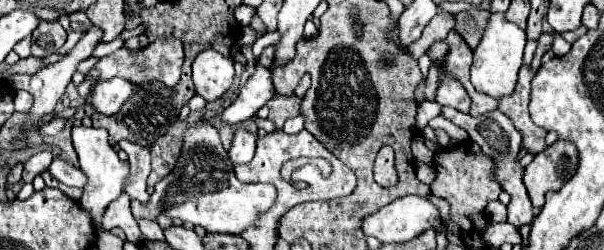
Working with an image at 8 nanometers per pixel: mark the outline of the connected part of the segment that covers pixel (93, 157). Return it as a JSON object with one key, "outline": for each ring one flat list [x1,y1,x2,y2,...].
{"outline":[[73,127,73,147,79,157,81,171,89,177,89,183,83,187,83,197,81,197,81,207,91,213,97,231,101,229,101,217,111,201,115,201,121,191,123,191,123,179,129,175,129,167,119,161,117,153,109,145,109,135,105,129,95,129,95,127]]}

